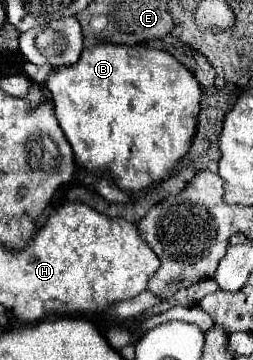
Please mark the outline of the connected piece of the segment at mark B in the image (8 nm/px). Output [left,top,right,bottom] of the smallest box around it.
[45,45,201,191]

